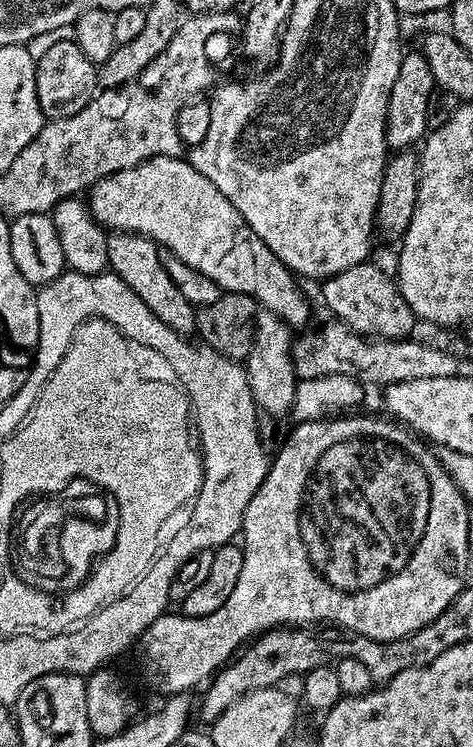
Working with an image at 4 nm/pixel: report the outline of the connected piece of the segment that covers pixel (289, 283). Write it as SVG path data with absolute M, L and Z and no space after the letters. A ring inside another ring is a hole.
M155 156L143 160L133 168L102 177L92 185L90 195L91 214L105 229L113 233L144 234L149 231L148 223L152 223L151 239L155 240L161 249L167 250L182 262L186 262L186 266L213 280L224 292L244 292L255 297L261 305L265 304L263 307L269 313L279 316L289 325L296 326L303 322L304 300L300 297L299 286L296 285L297 277L252 233L252 228L244 221L243 214L224 197L218 186L214 186L214 182L210 182L208 176L198 171L195 163L188 161L187 164L180 156ZM136 179L148 179L148 185L145 188L136 188Z

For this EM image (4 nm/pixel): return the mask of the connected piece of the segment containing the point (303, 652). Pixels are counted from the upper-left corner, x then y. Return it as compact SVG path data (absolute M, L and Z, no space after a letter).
M307 627L273 628L271 632L265 632L259 638L253 639L231 663L220 669L216 678L220 680L213 679L207 685L209 688L204 696L204 716L208 722L215 722L245 692L283 685L287 676L303 677L305 672L325 667L327 660L324 659L327 656L328 652L320 645L319 638Z

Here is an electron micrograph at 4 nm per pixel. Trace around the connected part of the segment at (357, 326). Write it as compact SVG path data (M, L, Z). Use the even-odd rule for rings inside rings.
M373 262L355 264L346 270L342 270L337 276L330 276L323 281L324 304L332 311L331 315L341 324L360 333L365 338L408 338L413 335L412 327L418 324L416 315L410 310L410 306L402 298L397 281L391 275L388 276Z

